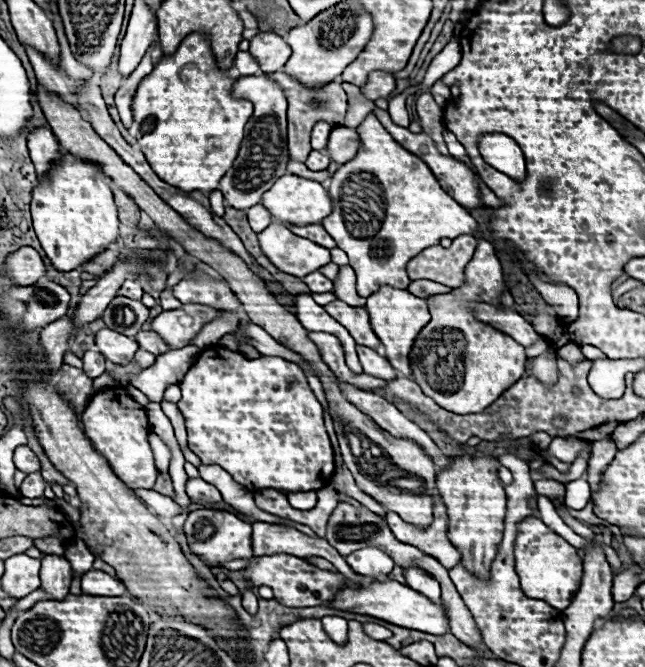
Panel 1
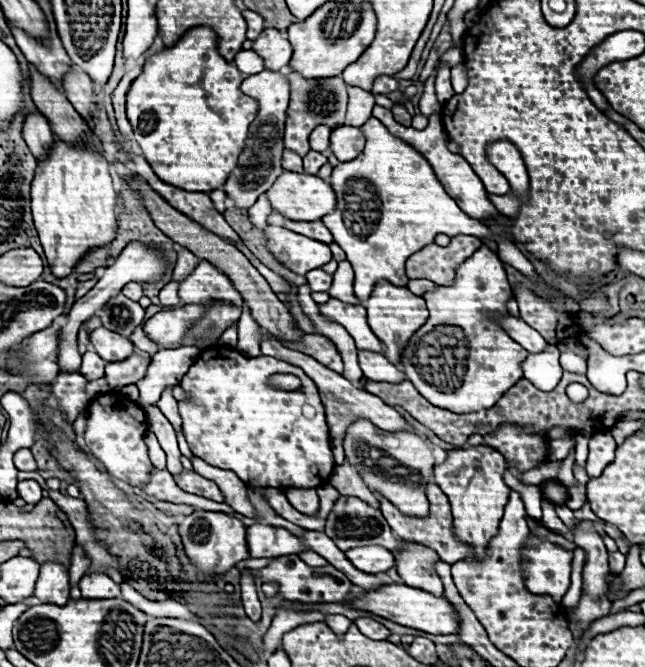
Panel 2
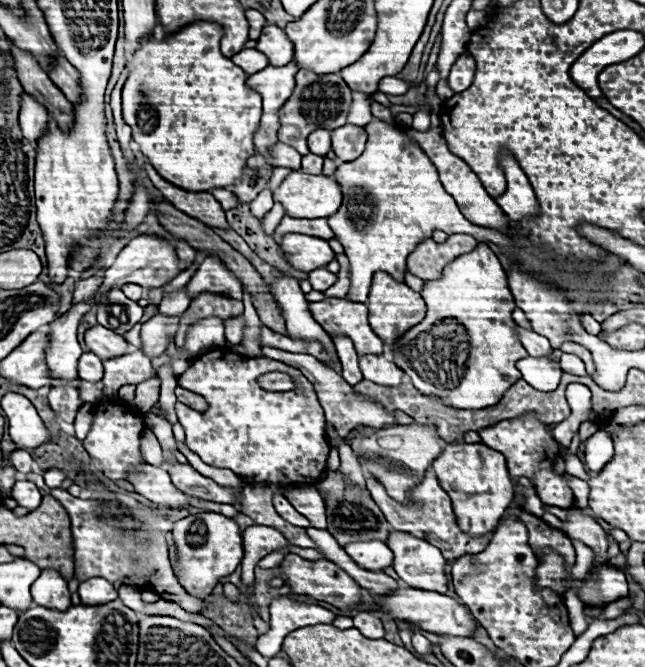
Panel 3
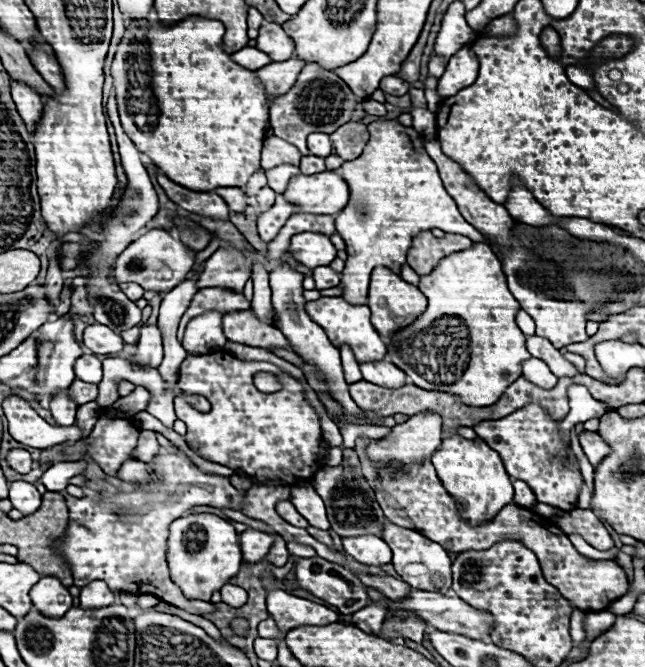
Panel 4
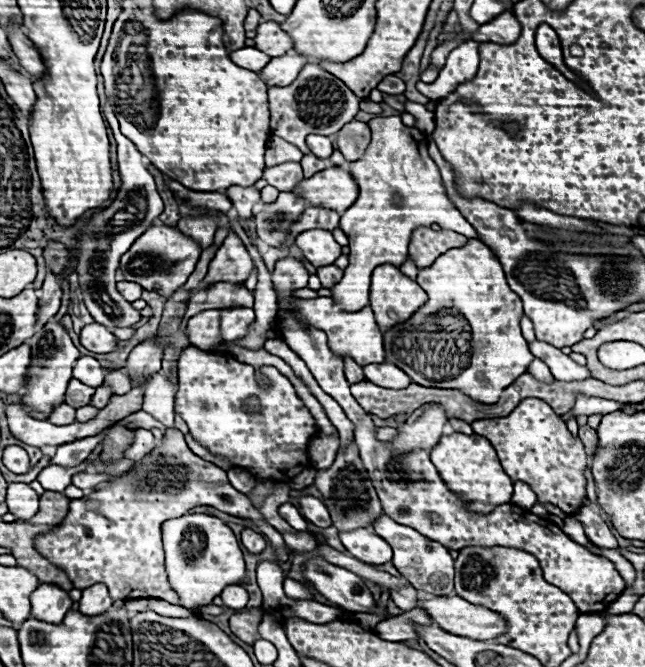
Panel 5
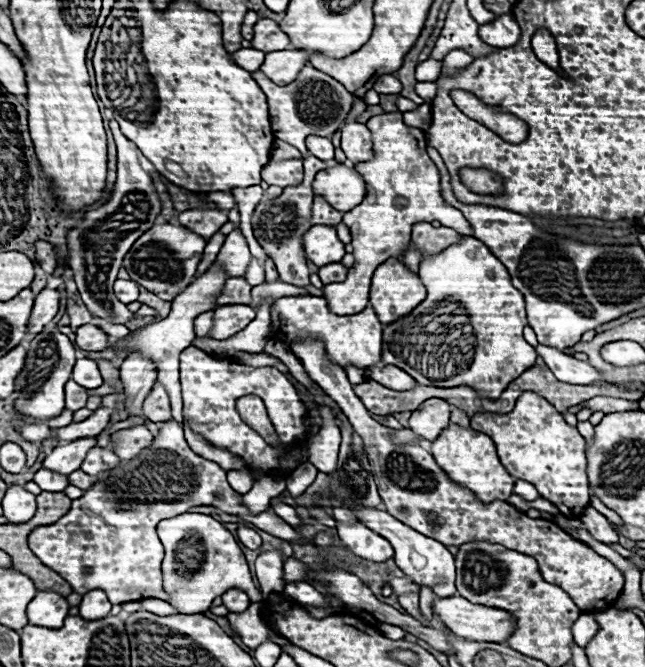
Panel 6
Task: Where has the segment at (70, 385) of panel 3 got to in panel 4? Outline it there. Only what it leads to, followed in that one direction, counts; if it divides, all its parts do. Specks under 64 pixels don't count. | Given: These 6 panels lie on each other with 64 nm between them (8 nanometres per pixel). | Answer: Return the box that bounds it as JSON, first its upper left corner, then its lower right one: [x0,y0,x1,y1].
[50,390,76,426]

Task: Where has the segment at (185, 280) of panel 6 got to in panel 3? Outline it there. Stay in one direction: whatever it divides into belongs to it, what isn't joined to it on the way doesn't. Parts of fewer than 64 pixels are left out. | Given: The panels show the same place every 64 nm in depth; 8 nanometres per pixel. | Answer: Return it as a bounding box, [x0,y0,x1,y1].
[94,234,182,300]

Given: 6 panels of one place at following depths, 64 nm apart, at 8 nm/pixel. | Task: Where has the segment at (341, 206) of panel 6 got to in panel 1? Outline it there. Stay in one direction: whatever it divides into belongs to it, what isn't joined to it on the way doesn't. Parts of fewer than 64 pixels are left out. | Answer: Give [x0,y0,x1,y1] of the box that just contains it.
[262,174,332,224]

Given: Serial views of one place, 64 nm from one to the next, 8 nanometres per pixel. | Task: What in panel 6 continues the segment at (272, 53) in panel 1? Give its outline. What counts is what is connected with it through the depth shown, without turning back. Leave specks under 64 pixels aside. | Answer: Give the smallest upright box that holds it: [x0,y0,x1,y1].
[252,18,290,52]

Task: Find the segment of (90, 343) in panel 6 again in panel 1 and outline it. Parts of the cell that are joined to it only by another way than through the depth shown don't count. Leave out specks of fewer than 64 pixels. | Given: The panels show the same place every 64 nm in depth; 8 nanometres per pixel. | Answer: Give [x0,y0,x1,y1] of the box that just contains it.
[96,328,138,364]

